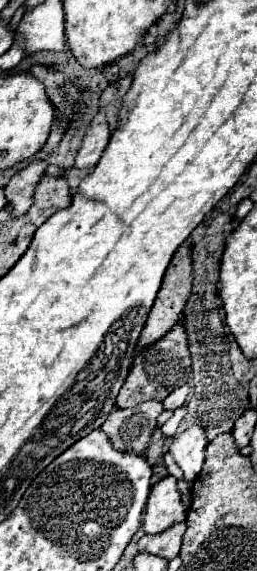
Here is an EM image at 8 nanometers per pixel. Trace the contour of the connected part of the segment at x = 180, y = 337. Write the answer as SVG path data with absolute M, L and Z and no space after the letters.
M177 323L167 335L163 335L163 339L151 343L151 347L145 347L135 355L131 373L123 385L123 391L117 397L117 407L127 409L149 399L163 401L173 389L185 385L189 375L191 375L191 357L187 347L187 333L185 327Z

